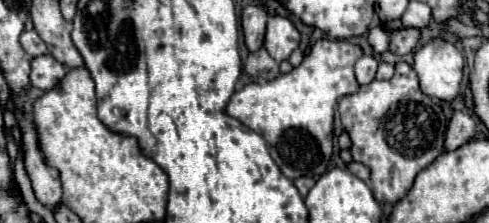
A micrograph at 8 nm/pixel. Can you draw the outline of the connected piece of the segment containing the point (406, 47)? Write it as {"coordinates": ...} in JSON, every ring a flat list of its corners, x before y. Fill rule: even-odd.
{"coordinates":[[400,29,400,31,396,31,392,35,392,41,390,41,390,51,398,53,398,55,410,53,416,47,418,37,420,37,418,29]]}

